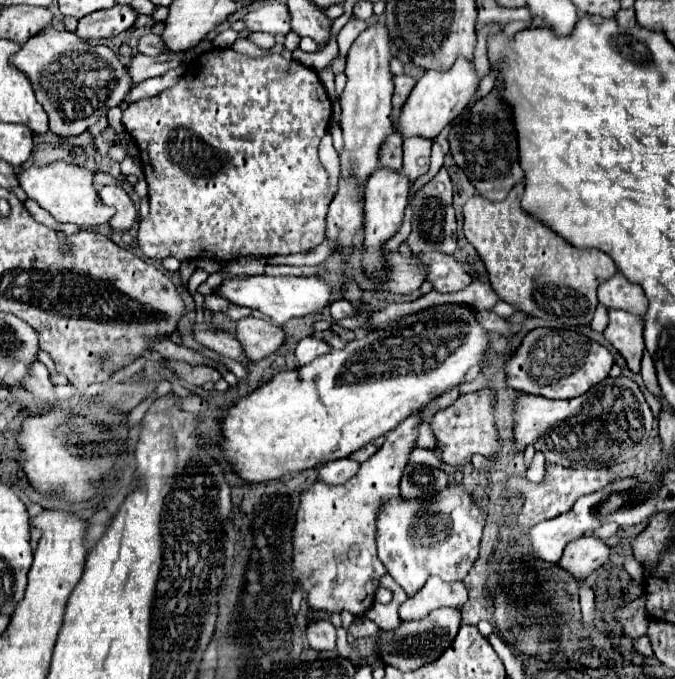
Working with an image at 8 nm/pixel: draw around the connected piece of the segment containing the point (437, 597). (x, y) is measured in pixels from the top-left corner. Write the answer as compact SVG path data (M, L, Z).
M430 578L420 592L400 604L398 614L400 620L416 620L428 616L432 610L442 606L458 608L466 602L466 598L468 590L462 582L444 582L440 578Z

